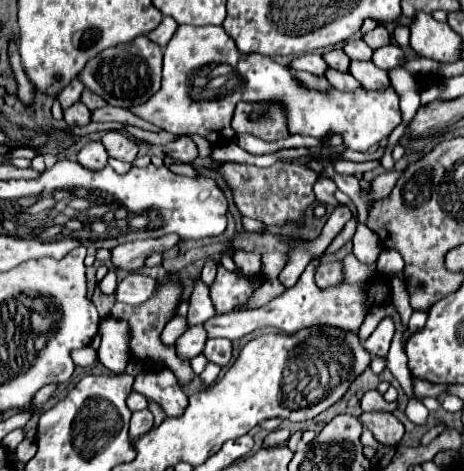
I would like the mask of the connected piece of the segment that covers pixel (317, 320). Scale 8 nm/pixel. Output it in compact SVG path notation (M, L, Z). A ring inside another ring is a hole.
M313 259L305 267L303 275L299 277L299 281L293 287L285 289L281 295L277 295L275 299L271 299L267 305L263 305L259 309L235 311L235 313L217 315L217 317L207 319L203 323L207 337L241 339L243 335L247 335L255 329L265 329L265 327L281 329L285 333L297 333L297 331L307 329L307 327L337 327L337 329L355 333L367 315L367 313L363 313L363 283L335 285L329 289L319 289L313 281L317 267L319 267L319 259Z

